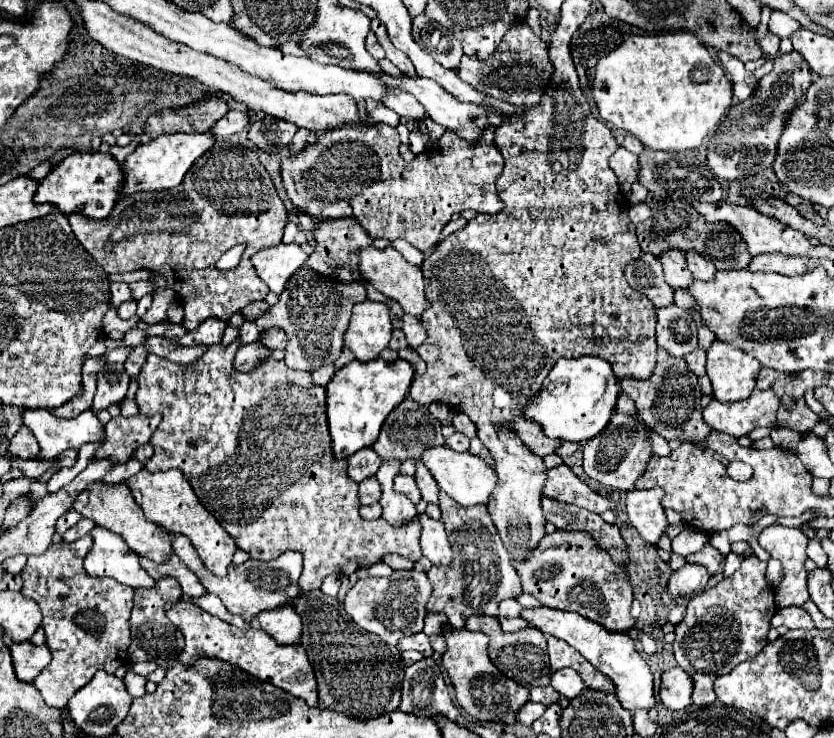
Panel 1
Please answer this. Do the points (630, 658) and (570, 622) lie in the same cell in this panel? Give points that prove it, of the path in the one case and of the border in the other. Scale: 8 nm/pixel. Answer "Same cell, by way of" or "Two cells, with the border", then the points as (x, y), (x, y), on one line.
Same cell, by way of (619, 651)

